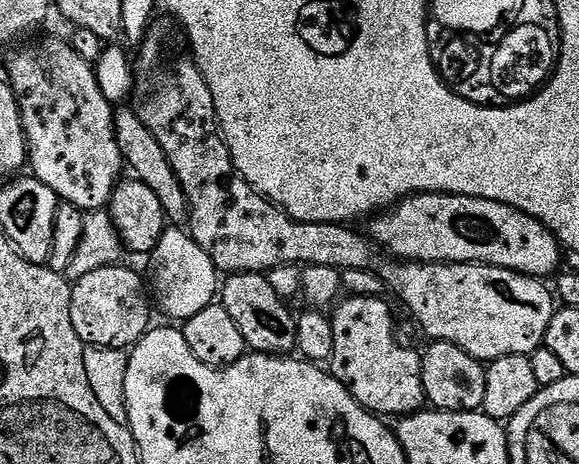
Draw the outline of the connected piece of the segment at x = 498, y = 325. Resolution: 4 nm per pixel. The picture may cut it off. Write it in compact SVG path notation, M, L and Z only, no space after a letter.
M153 24L147 30L148 42L140 49L140 62L135 62L134 65L134 89L144 102L138 105L138 112L142 123L149 128L149 131L154 135L160 147L166 153L169 159L170 167L176 172L178 183L181 184L182 191L188 197L189 203L189 219L187 228L190 234L197 241L198 245L210 255L213 260L214 267L221 274L231 275L234 273L262 273L265 275L271 274L271 269L280 269L283 265L296 265L300 267L311 267L321 265L323 269L335 269L337 271L345 271L344 269L373 269L380 276L380 281L392 293L397 293L400 296L400 301L406 308L412 312L412 317L418 324L424 328L424 333L428 339L432 341L445 341L446 343L454 343L454 347L462 347L462 351L466 351L466 355L470 355L474 359L482 362L497 361L506 355L522 355L527 357L531 353L544 345L544 336L550 327L550 319L554 312L554 293L551 288L548 289L543 280L527 277L524 273L515 273L509 269L499 269L493 265L453 265L451 263L433 263L431 261L402 261L393 259L391 256L385 255L380 246L372 240L371 236L360 233L355 233L355 228L349 227L347 224L342 225L315 225L312 221L296 221L293 217L289 217L284 210L280 209L267 197L263 197L261 193L256 193L254 187L248 180L243 177L236 169L236 165L232 162L232 153L228 149L228 142L225 141L223 133L220 132L220 120L216 117L216 108L214 107L214 95L210 95L210 87L206 83L206 79L202 75L202 71L196 65L196 62L189 59L187 56L180 57L177 61L167 61L164 58L164 44L167 43L168 37L164 34L164 29L160 25Z

